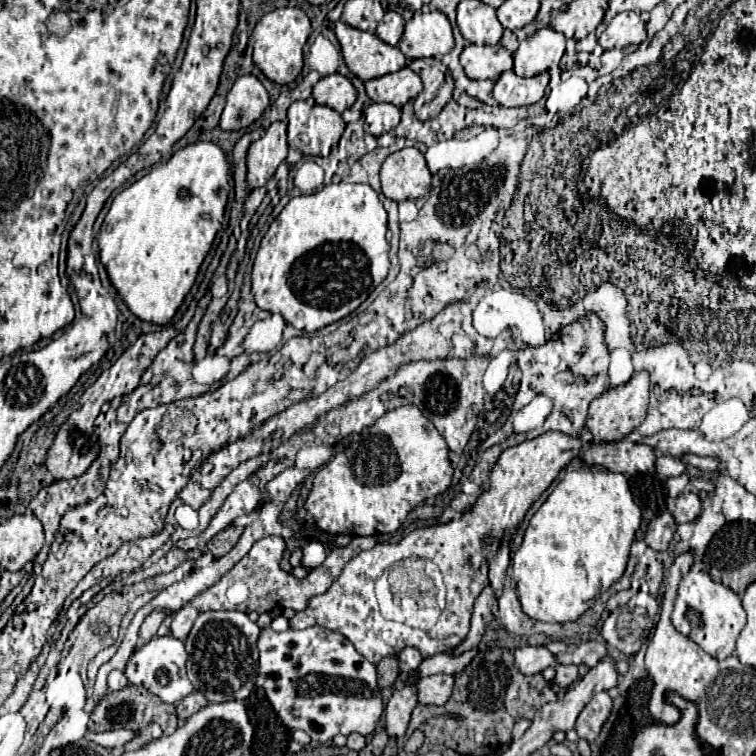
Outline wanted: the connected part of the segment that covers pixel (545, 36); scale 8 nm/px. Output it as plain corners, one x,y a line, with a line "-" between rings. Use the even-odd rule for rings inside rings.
552,27
536,31
532,37
524,39
514,53
514,73
520,77
534,77
548,71
552,65
560,63
564,55
566,37

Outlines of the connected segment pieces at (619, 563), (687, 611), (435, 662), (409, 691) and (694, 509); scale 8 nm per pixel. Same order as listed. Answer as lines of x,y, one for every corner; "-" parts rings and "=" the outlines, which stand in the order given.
572,461
562,471
556,489
550,493
544,505
532,515
530,525
524,533
524,541
514,553
512,569
514,579
518,583
522,611
536,621
576,621
600,593
604,593
612,583
616,583
622,577
630,545
634,541
634,533
640,527
640,521
640,507
632,499
628,479
624,475
584,465
580,461
=
692,569
678,585
672,611
672,625
674,629
678,629
678,633
690,637
706,653
722,661
734,653
736,639
746,625
746,613
740,605
738,595
732,589
712,581
712,577
706,571
696,573
=
472,649
472,651
466,651
466,653
458,655
458,657
454,657
452,653
440,653
440,655
428,657
418,667
420,677
434,675
434,673
450,673
450,675
456,675
456,673
460,673
470,663
470,659
476,655
476,651
478,649
=
408,685
400,691
396,691
386,709
384,709
384,717
386,717
386,731
390,737
402,737
406,733
408,721
410,721
410,713
416,707
416,687
=
686,489
678,501
676,501
676,509
674,509
674,519
676,523
686,523
686,521
694,521
702,511
702,503
698,493
694,493
692,489

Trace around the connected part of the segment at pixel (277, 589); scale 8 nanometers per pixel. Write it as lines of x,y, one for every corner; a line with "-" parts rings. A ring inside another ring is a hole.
264,537
264,539
256,541
252,545
252,549
218,583
214,583
212,587
208,587
206,591
202,591
198,597
194,597
190,603
186,603
180,611
176,611
172,615
170,633
176,639
184,641
188,637
188,633
190,633
196,617
200,613
206,613
206,611
222,611
222,609
224,611
236,609
236,611
244,611
244,613
252,611
252,607
248,605
250,599
252,599
252,587
254,587
254,593
260,593
260,613
266,613
266,611
270,611
274,607
278,607
278,609
294,609
298,613
298,611
306,609
310,597
318,597
318,595
326,593
326,589
330,589
330,585
340,577
344,565
354,555
358,555
364,549
374,547
376,543
378,543
376,537
354,537
348,547
334,547
330,551
330,555
326,557
326,561
316,571
312,571
306,579
300,581
294,575
282,571
280,565
278,565
280,559
282,559
282,553
286,549
284,539
282,537

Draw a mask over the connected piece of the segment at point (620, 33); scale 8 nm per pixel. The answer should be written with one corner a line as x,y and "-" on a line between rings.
634,11
618,13
606,31
600,35
598,43
604,49
622,49
626,45
640,45
646,39
646,25

